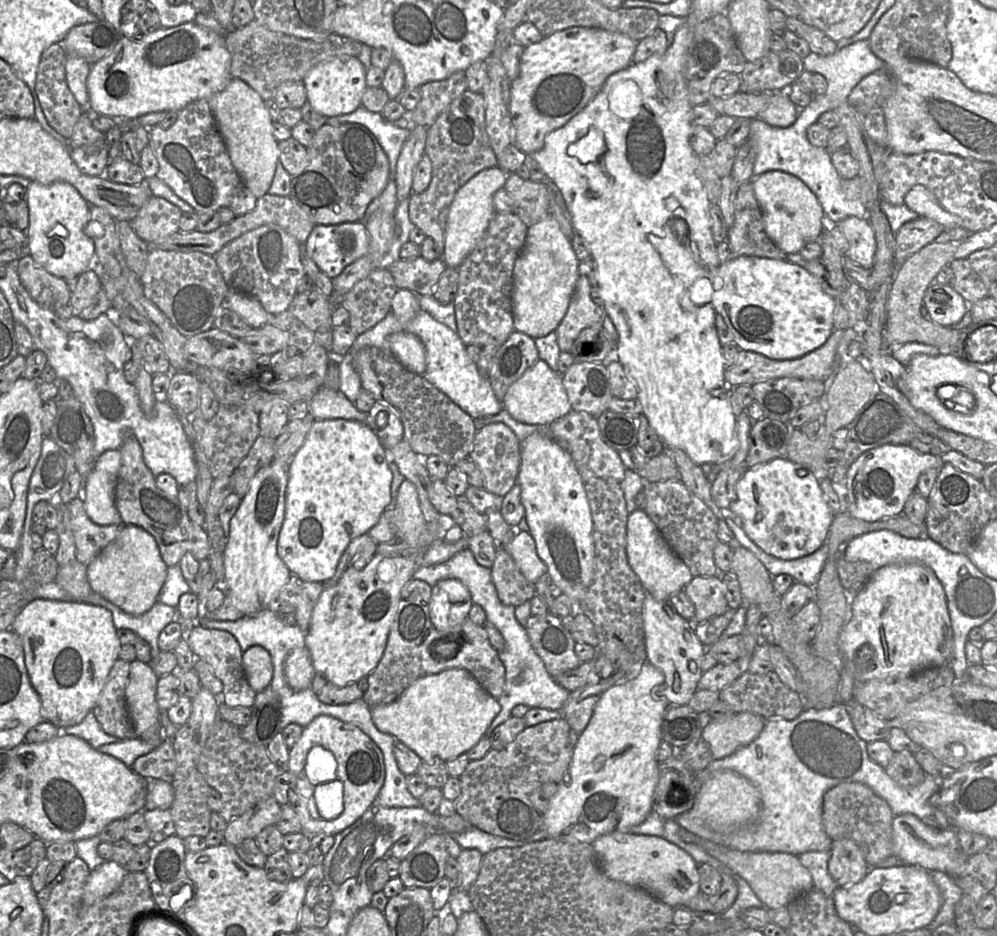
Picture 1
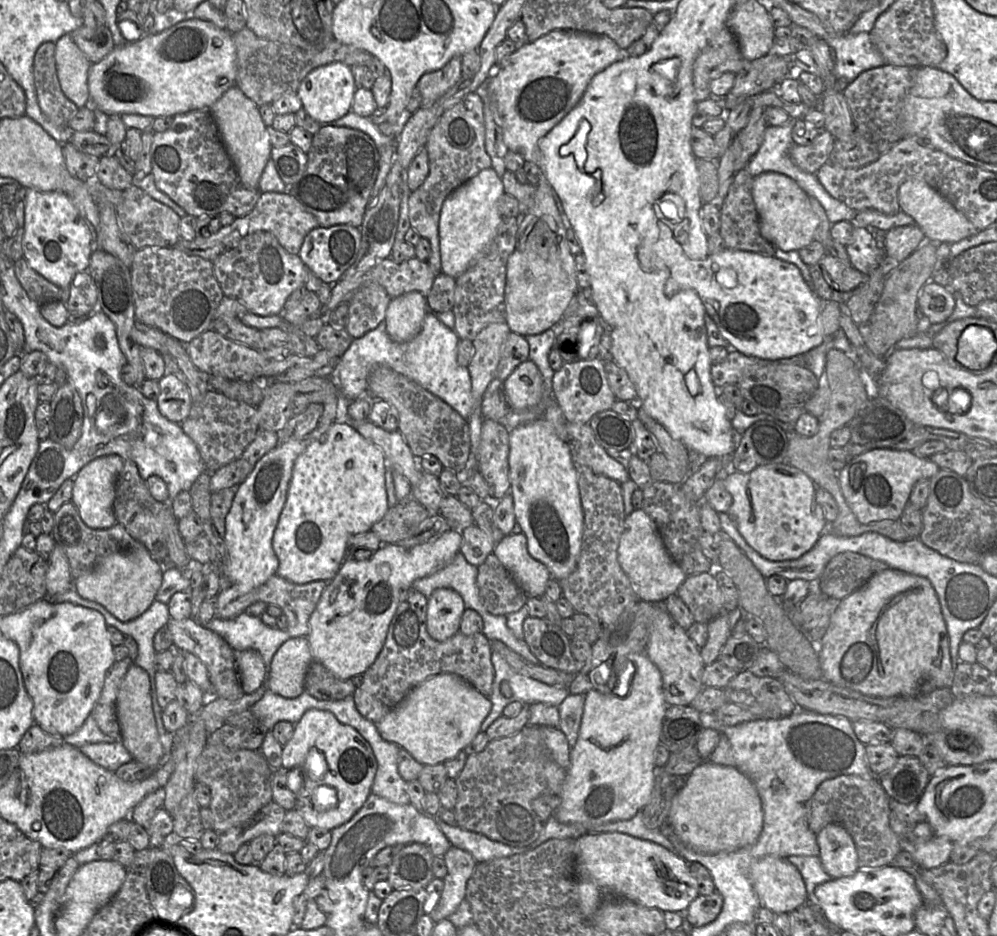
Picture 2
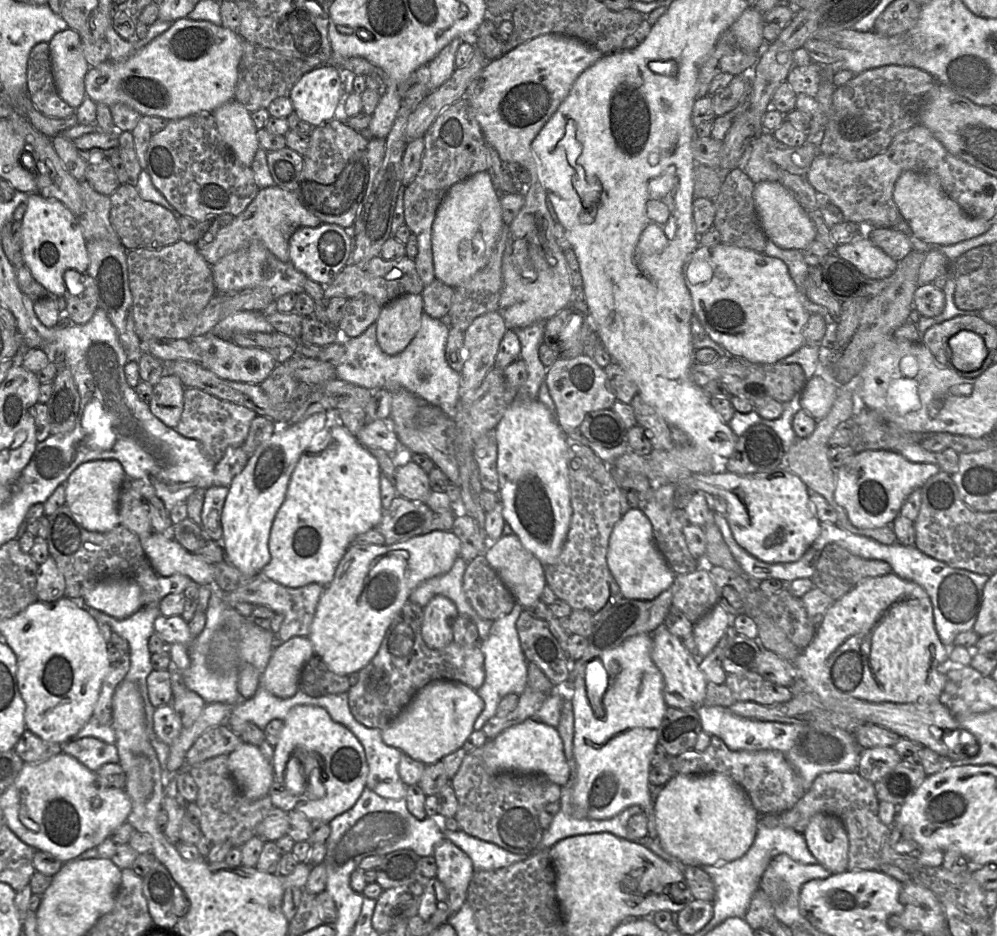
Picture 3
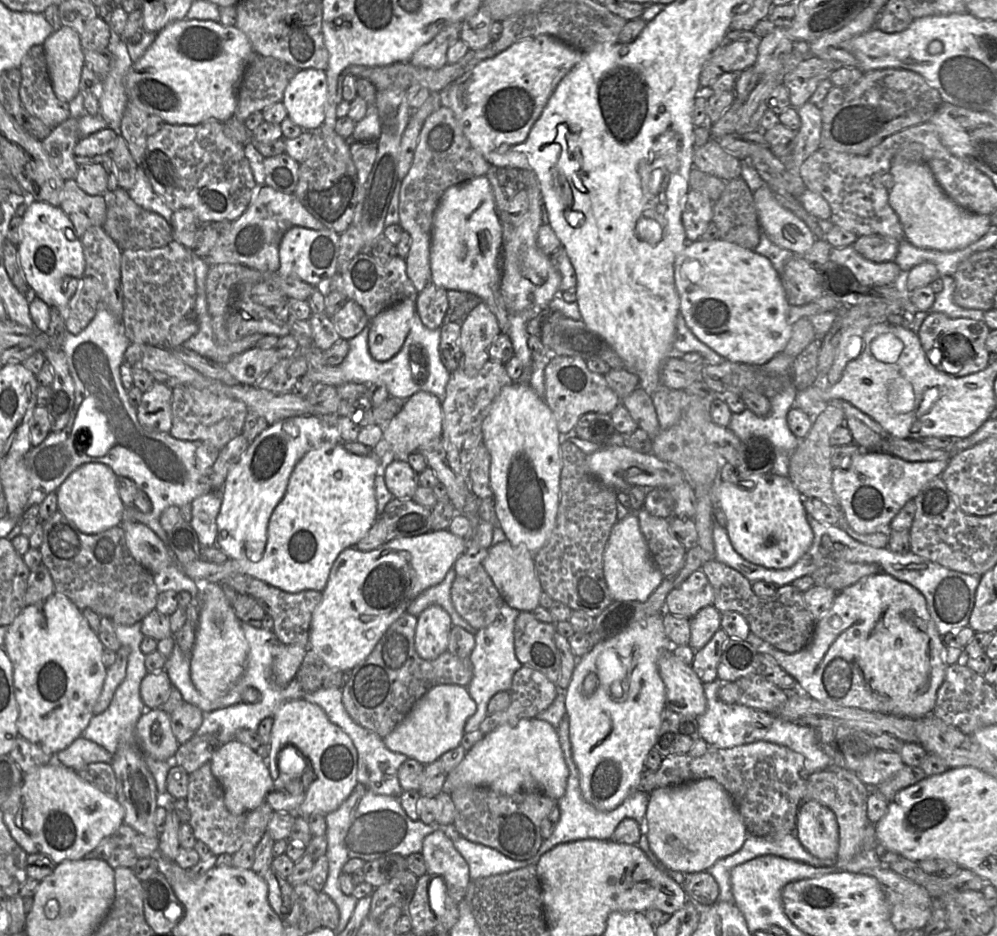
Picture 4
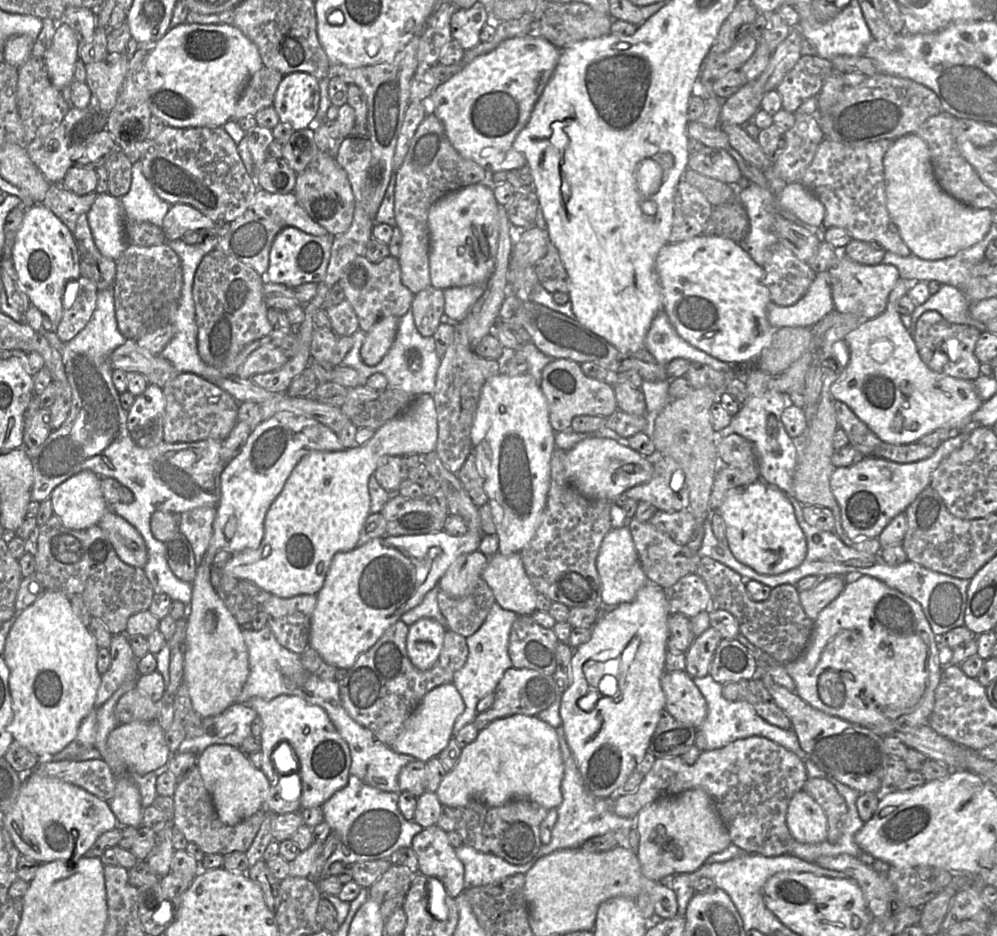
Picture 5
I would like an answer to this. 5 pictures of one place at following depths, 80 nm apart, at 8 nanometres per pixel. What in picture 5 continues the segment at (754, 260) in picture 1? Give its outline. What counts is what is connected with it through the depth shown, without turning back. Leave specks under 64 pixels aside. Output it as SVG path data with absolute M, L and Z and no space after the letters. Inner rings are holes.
M699 235L675 244L667 244L660 249L657 255L655 271L663 298L662 311L668 316L677 333L691 345L729 364L741 364L755 362L763 350L772 343L774 334L778 329L770 324L767 317L767 308L771 303L771 298L769 289L765 284L765 272L763 267L758 265L739 243L717 235Z

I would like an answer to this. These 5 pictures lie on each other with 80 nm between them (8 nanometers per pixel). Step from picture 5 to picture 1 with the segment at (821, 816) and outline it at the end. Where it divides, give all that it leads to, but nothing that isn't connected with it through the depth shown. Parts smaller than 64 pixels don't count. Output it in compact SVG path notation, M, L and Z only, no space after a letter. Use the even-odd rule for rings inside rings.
M843 838L832 842L828 871L839 887L860 882L870 869L871 866L853 840Z

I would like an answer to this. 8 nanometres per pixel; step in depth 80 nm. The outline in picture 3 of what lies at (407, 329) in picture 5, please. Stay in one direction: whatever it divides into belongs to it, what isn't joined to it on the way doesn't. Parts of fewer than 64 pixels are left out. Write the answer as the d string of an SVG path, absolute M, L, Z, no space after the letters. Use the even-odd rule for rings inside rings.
M422 314L421 327L408 346L396 355L388 355L377 342L376 324L369 326L361 335L344 338L345 353L335 367L337 378L355 385L387 391L406 389L428 403L438 406L450 418L456 415L460 398L460 373L453 370L445 359L445 345L449 327L440 319Z

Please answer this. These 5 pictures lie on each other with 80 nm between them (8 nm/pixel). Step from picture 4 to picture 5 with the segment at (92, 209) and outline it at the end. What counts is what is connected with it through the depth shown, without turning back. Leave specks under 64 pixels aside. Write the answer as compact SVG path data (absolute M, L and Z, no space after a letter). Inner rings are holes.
M61 182L52 183L41 204L49 208L74 233L80 215L87 214L99 193L79 195L67 190Z

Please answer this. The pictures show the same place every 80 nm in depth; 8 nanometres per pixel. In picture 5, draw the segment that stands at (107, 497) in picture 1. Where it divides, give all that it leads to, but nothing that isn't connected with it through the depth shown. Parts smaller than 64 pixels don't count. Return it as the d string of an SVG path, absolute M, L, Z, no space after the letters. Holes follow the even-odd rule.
M83 470L58 486L50 495L53 514L68 528L81 530L98 525L109 509L101 490L101 477Z

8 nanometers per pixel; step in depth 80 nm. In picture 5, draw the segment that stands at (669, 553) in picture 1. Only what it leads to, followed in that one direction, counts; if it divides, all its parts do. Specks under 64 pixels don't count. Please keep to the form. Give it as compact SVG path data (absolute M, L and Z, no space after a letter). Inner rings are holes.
M628 525L612 528L605 535L596 558L596 569L601 582L603 607L615 607L632 602L638 591L649 582L642 569Z

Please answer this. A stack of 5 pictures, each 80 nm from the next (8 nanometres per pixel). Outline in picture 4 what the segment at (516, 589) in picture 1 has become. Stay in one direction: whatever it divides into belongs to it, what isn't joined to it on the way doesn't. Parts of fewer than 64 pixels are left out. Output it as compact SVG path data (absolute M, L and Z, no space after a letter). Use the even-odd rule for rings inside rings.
M479 565L466 576L456 576L451 588L451 600L457 613L474 629L489 626L506 604L483 565Z

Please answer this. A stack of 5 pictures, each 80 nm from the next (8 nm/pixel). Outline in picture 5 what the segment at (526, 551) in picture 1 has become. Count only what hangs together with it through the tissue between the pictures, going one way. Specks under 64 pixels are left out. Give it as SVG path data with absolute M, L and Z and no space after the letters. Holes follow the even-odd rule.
M519 553L494 554L482 572L483 579L494 593L495 601L503 609L518 616L531 616L536 608L534 589Z

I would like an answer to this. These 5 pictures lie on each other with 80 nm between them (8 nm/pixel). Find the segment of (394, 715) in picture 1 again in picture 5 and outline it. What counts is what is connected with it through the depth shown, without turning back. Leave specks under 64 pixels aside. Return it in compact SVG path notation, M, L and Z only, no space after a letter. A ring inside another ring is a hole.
M452 683L436 686L424 695L389 747L396 753L410 755L426 763L429 759L437 757L447 746L453 737L455 721L464 710L463 698Z

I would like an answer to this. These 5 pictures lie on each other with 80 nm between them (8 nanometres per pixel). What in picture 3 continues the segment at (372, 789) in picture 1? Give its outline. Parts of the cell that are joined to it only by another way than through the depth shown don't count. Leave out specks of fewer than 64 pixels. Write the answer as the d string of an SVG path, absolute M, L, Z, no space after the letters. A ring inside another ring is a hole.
M303 704L292 707L283 720L277 744L274 746L272 760L273 778L286 770L286 765L293 754L302 768L305 791L294 810L303 813L309 820L320 820L329 823L334 817L349 810L358 800L364 788L369 772L365 752L358 738L344 725L335 722L327 710L322 707Z

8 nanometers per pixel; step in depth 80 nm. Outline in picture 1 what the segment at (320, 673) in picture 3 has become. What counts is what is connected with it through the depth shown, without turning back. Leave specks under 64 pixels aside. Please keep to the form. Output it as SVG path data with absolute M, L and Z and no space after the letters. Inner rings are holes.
M315 674L310 688L316 697L327 705L342 705L354 702L363 698L363 691L357 686L357 683L351 683L340 687L332 684L320 674Z

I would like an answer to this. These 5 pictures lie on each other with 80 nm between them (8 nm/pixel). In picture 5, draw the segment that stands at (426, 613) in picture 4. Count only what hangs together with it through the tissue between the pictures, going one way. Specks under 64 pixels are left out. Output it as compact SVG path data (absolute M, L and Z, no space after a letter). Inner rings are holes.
M421 618L409 626L406 648L412 664L429 670L437 664L447 629L431 618Z

